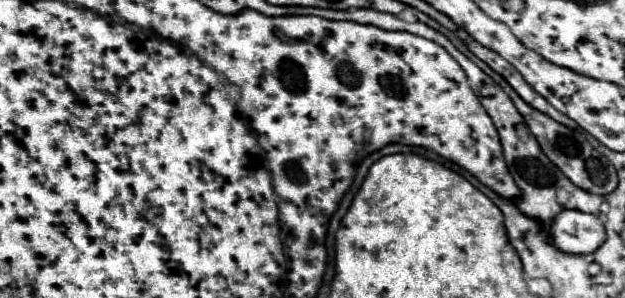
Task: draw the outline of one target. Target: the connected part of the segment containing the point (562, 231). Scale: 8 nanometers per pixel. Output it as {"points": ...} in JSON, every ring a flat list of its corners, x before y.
{"points":[[561,211,549,225,549,241,561,253,589,255,605,241,605,227,595,215]]}

